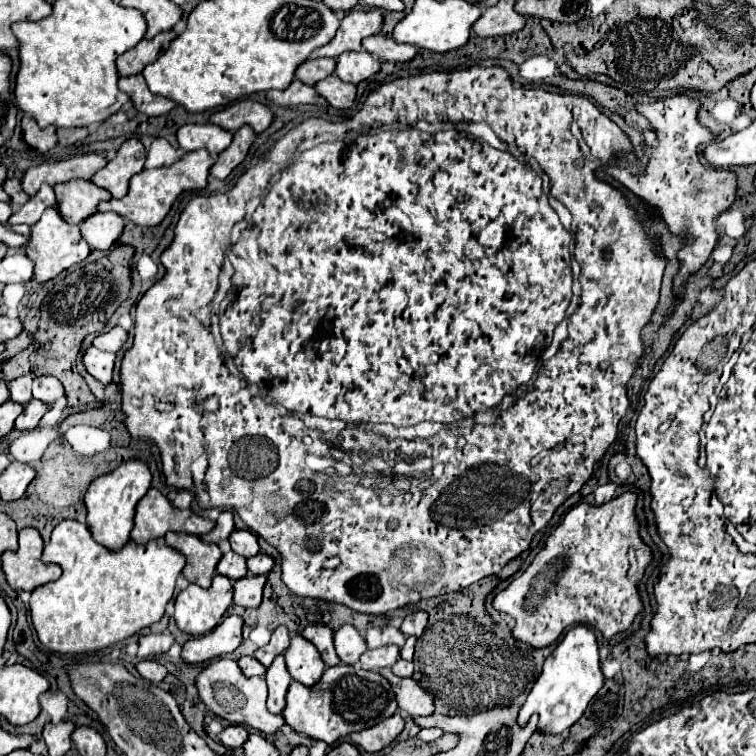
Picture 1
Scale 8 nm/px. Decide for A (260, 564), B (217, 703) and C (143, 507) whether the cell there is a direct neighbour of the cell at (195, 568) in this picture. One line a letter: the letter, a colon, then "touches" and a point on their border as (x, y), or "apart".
A: apart
B: apart
C: touches (181, 532)

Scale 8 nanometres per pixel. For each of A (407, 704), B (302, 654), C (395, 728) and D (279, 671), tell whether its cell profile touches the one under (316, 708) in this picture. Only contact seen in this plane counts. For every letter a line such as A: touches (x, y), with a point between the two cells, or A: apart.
A: touches (392, 689)
B: touches (301, 683)
C: touches (374, 725)
D: touches (285, 696)

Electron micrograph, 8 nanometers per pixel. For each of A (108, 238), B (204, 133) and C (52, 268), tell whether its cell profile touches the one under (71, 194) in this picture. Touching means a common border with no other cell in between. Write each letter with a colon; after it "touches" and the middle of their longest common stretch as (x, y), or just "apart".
A: touches (89, 216)
B: apart
C: touches (64, 218)

